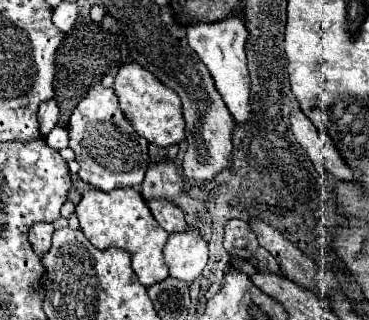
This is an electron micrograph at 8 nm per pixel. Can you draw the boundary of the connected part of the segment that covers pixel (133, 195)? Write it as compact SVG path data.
M89 188L83 192L75 212L81 222L81 232L93 246L99 250L123 248L131 254L131 264L141 284L153 286L169 276L167 264L163 262L163 246L169 234L155 222L147 202L135 188L117 188L111 192Z

